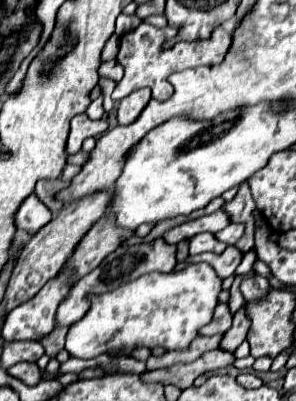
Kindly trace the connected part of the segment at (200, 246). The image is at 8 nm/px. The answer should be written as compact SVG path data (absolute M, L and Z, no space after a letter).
M199 233L189 241L189 255L197 255L197 253L205 253L205 251L213 251L213 253L221 253L227 245L217 241L211 233Z

